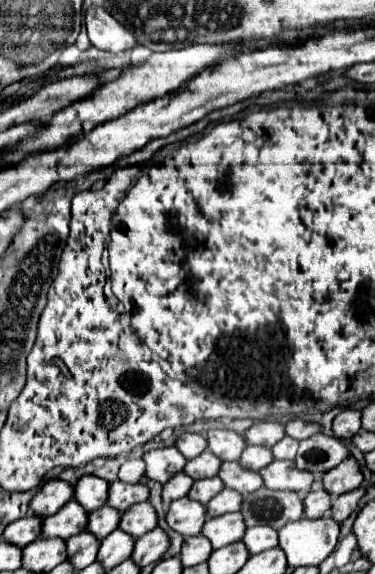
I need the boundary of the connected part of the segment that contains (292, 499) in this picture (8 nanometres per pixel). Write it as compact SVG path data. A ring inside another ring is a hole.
M261 487L255 493L249 493L241 509L247 527L269 525L277 531L289 521L299 521L305 515L305 505L295 491L273 491Z

